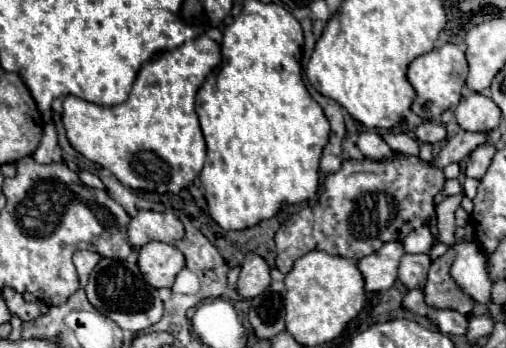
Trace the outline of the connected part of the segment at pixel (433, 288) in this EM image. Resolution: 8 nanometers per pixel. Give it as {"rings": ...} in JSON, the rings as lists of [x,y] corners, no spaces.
{"rings":[[[448,251],[444,257],[432,263],[428,273],[428,283],[424,287],[426,303],[440,309],[456,309],[462,315],[468,315],[472,311],[474,301],[452,281],[450,277],[452,259],[454,259],[454,253]]]}

